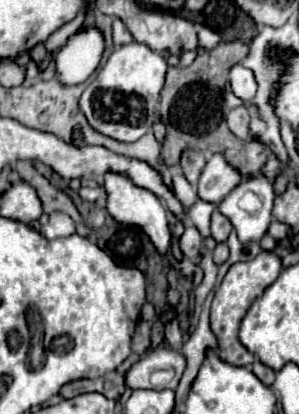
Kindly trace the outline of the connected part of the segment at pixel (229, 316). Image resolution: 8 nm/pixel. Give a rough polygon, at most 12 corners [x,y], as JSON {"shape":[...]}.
{"shape":[[260,251],[230,267],[212,301],[220,359],[248,367],[238,327],[276,281],[280,255]]}

